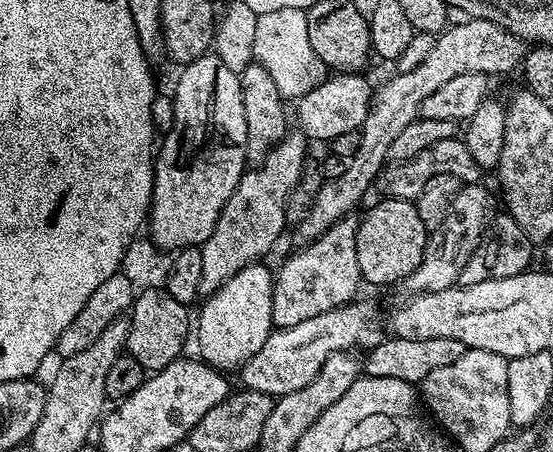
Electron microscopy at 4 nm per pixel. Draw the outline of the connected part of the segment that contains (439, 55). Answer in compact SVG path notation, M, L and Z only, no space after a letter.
M470 18L466 24L457 27L448 26L444 33L436 35L434 48L430 48L426 60L422 60L422 64L418 64L418 68L410 68L410 72L393 73L393 78L389 82L382 83L373 93L372 103L368 106L368 115L360 130L362 144L358 144L358 152L354 152L354 156L347 159L348 167L346 172L342 172L342 176L324 181L322 189L318 191L318 196L314 196L314 204L310 204L310 212L306 212L306 216L302 216L302 220L294 227L297 243L313 242L318 236L327 232L331 226L338 224L338 220L342 220L347 214L351 214L357 209L355 206L363 200L364 193L372 186L372 181L375 178L377 181L381 177L382 171L389 161L390 144L394 144L394 139L402 133L402 128L406 128L406 124L410 124L414 119L420 117L422 100L426 100L426 96L438 92L438 88L442 88L442 84L454 80L454 76L466 76L467 74L495 76L495 74L508 74L511 70L513 73L519 67L520 61L523 60L525 49L526 43L523 38L510 32L495 20Z

